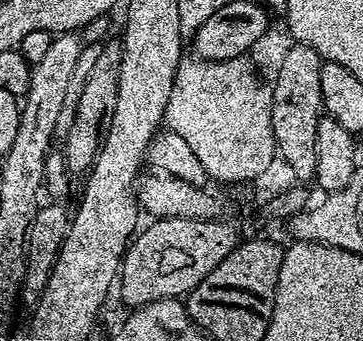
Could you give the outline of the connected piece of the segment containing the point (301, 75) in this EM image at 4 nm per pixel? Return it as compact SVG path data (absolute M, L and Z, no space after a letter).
M296 44L287 50L287 55L279 62L279 71L275 74L272 85L272 130L275 148L280 159L287 161L287 166L296 174L296 179L314 179L317 168L317 136L321 115L324 113L321 96L321 68L325 59L312 46Z

